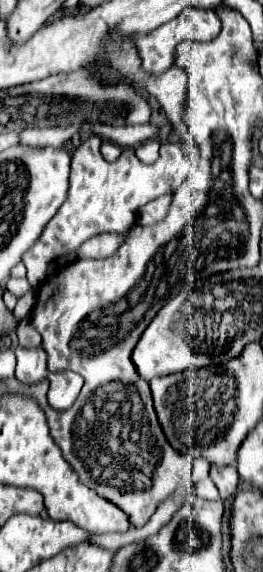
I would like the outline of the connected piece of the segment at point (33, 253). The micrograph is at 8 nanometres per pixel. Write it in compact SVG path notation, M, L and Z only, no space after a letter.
M89 136L71 158L71 176L67 200L61 204L57 214L41 238L23 254L27 266L27 278L31 286L37 286L45 278L45 270L51 258L59 258L75 252L85 240L103 232L125 232L135 223L135 212L147 202L175 192L187 178L187 164L197 160L197 146L185 142L165 142L161 156L155 164L143 164L131 148L125 148L115 162L103 160L99 152L99 136Z

